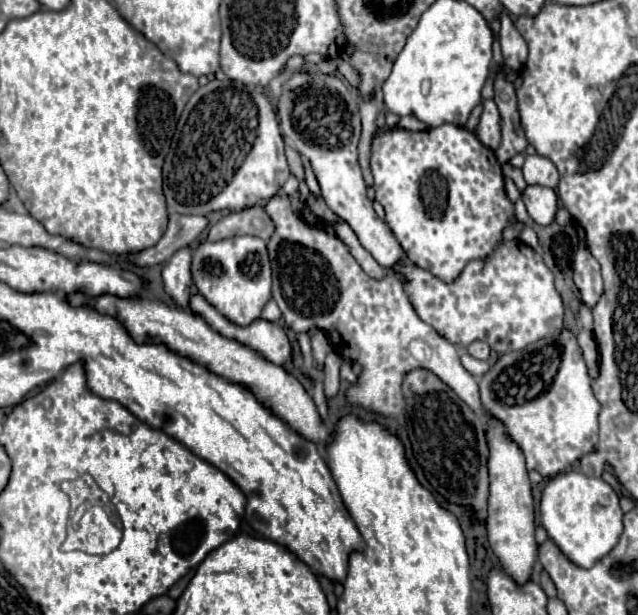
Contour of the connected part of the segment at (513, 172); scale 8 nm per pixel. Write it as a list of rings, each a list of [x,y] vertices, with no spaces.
[[[503,163],[503,173],[515,181],[515,185],[519,187],[519,191],[523,191],[523,189],[525,189],[525,185],[527,185],[527,183],[525,183],[523,173],[521,173],[521,169],[519,169],[519,167],[513,167],[511,163]]]

